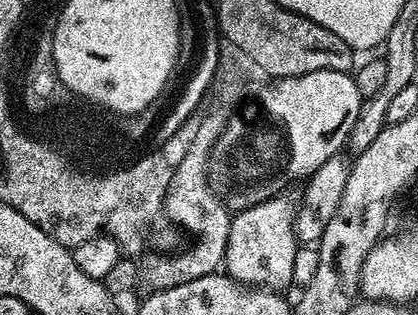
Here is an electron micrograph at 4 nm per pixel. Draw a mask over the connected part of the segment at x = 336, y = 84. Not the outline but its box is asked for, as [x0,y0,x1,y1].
[210,71,364,213]

